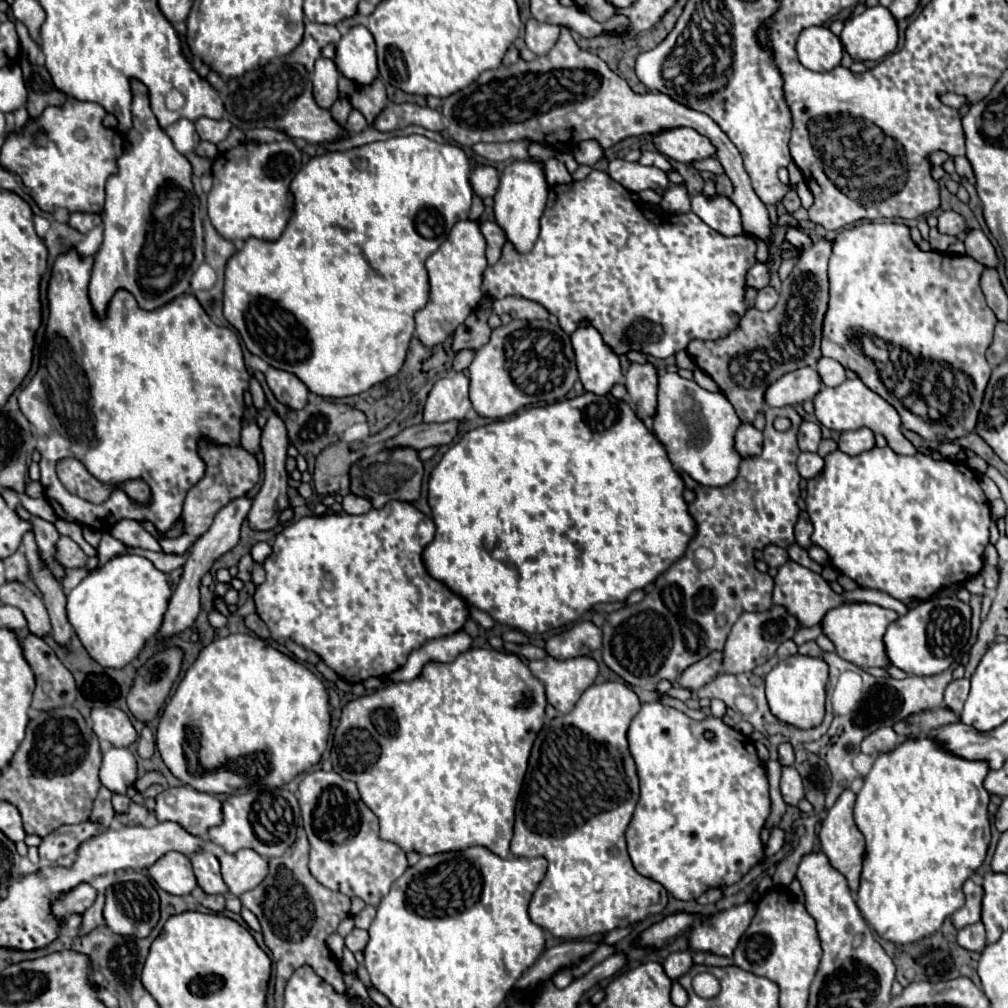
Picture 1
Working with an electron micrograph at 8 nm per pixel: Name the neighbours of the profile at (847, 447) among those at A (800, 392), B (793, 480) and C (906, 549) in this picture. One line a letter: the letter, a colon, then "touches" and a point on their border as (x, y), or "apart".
A: apart
B: apart
C: touches (855, 454)

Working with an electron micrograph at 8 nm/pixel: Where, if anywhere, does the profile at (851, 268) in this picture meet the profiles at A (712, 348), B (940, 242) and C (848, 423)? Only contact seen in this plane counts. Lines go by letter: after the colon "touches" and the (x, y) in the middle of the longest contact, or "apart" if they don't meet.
A: touches (828, 297)
B: touches (938, 252)
C: touches (882, 398)

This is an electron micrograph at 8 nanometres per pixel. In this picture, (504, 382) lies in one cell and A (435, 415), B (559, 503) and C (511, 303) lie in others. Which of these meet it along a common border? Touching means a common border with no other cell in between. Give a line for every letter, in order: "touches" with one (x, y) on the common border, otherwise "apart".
A: touches (468, 390)
B: touches (530, 406)
C: touches (529, 320)

